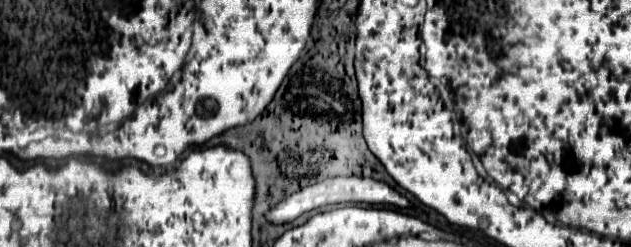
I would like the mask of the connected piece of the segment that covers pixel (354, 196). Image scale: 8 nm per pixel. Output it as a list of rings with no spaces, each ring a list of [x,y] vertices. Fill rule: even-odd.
[[[333,177],[333,179],[323,179],[319,183],[307,185],[301,191],[289,195],[285,201],[281,201],[275,209],[271,209],[267,213],[267,219],[271,223],[289,223],[307,211],[313,211],[313,209],[319,209],[325,205],[337,205],[337,203],[369,203],[369,205],[409,207],[409,201],[383,181],[369,179],[369,177]]]

